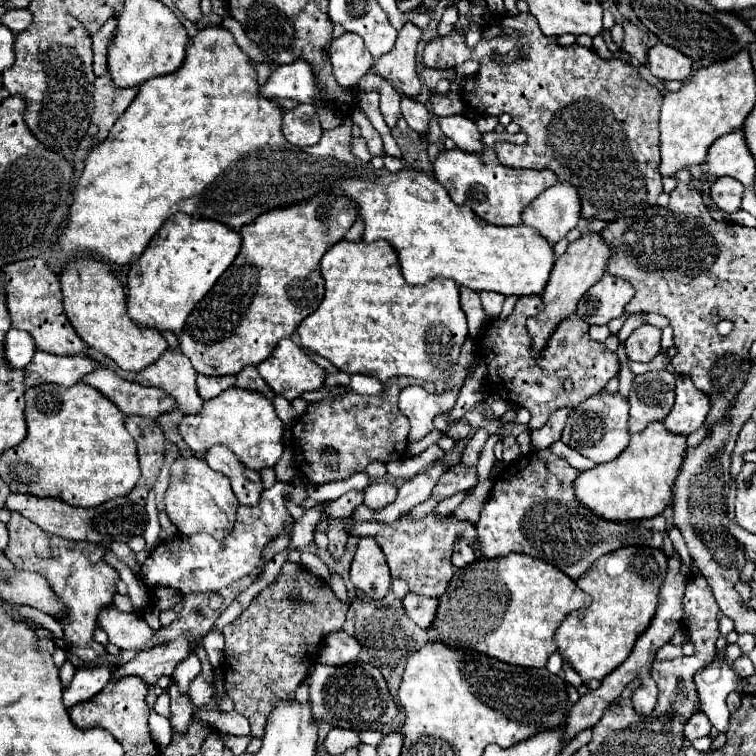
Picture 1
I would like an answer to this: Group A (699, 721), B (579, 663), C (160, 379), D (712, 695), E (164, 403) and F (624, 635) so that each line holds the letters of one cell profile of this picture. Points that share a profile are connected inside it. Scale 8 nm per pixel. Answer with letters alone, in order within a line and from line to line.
A
B F
C
D
E

